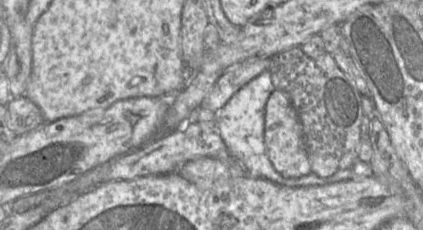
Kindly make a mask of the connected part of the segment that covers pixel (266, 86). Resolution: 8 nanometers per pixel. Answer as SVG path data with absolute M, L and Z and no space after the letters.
M266 70L239 89L217 112L216 130L225 143L230 155L245 167L247 175L253 178L266 179L267 181L291 188L321 186L373 176L370 164L359 159L356 159L349 167L326 178L319 177L312 172L298 178L286 178L279 174L269 160L264 141L265 107L269 96L274 90L275 87L272 83L270 71Z

